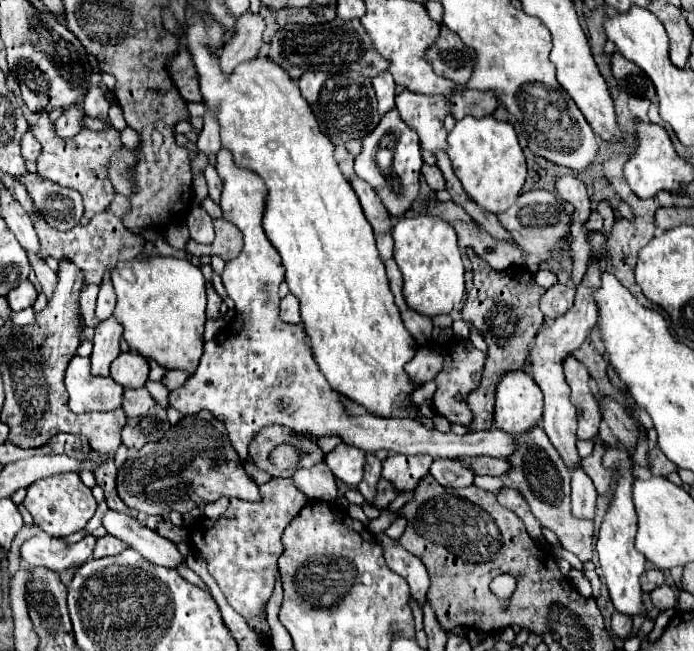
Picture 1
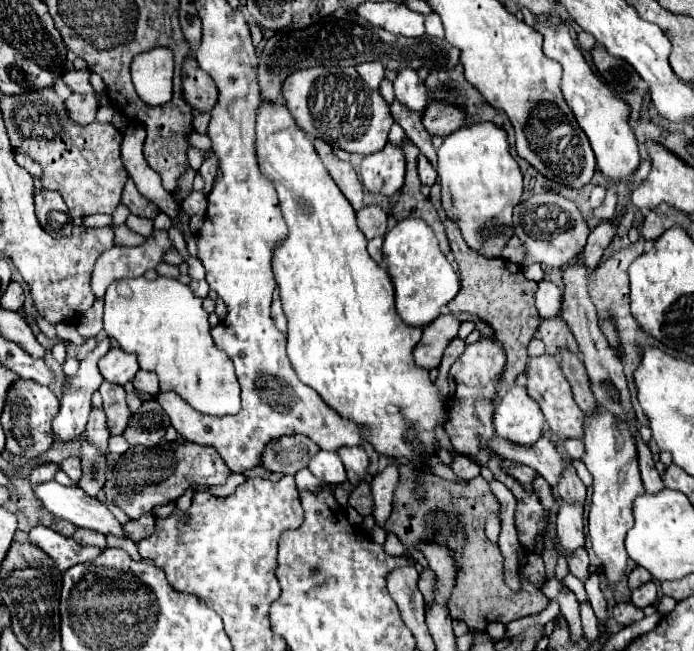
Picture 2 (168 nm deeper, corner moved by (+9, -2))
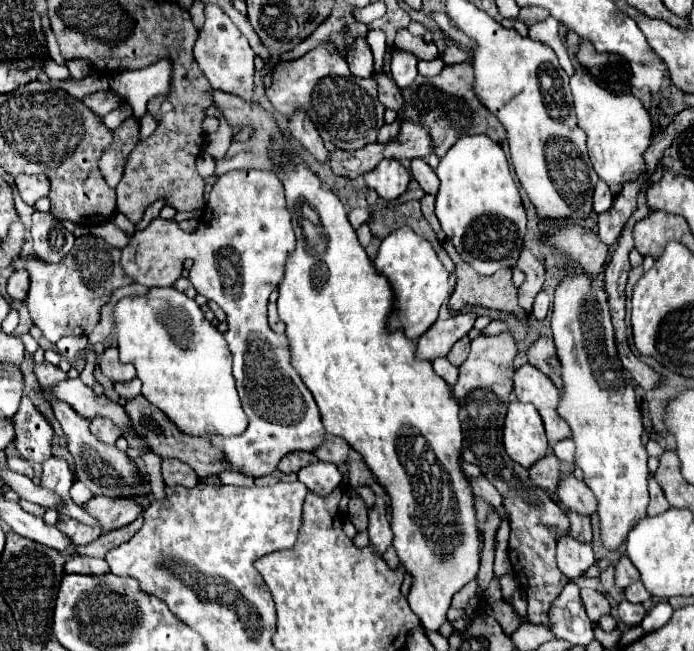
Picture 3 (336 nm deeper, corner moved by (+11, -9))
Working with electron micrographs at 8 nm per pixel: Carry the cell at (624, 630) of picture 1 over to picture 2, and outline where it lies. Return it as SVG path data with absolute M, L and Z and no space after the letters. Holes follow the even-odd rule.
M618 603L612 609L612 619L620 625L630 625L634 621L640 621L644 617L644 613L640 609L636 609L632 603Z

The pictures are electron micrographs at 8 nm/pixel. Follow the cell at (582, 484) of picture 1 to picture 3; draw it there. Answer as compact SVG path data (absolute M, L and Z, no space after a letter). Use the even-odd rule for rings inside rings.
M562 536L558 542L558 568L570 578L576 580L586 574L586 570L594 564L594 554L590 544L582 544L572 536Z

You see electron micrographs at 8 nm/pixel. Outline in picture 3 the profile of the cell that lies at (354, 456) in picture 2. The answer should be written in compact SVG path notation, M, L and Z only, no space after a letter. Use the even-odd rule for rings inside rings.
M326 434L322 444L314 450L314 454L318 456L318 460L334 462L336 466L340 466L340 464L346 464L348 454L350 454L350 446L346 440L332 436L332 434Z

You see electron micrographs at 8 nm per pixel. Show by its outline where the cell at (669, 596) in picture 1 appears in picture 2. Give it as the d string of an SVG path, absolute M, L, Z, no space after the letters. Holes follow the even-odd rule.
M650 581L642 587L638 587L636 591L632 591L632 603L638 609L646 609L648 605L654 605L656 597L658 597L658 587L654 585L654 581Z

